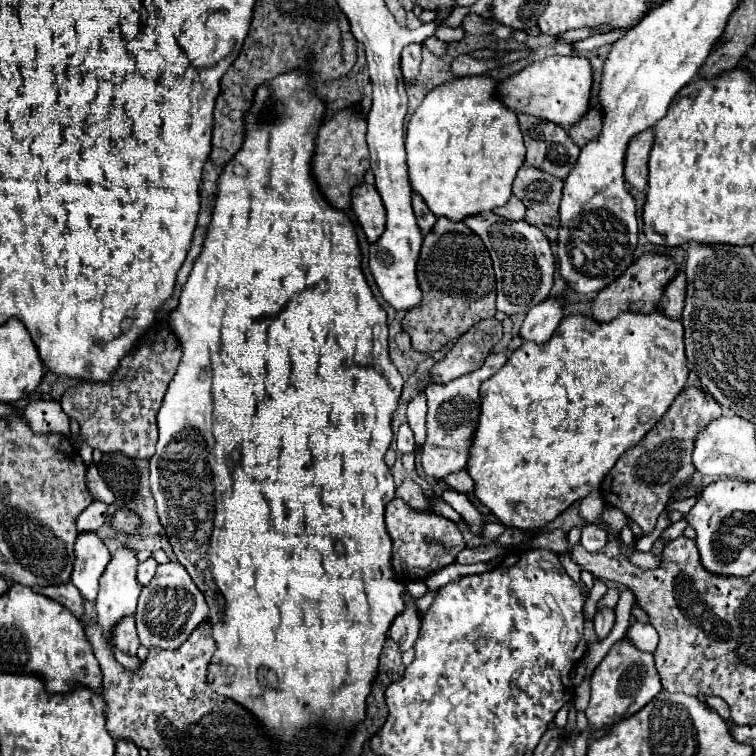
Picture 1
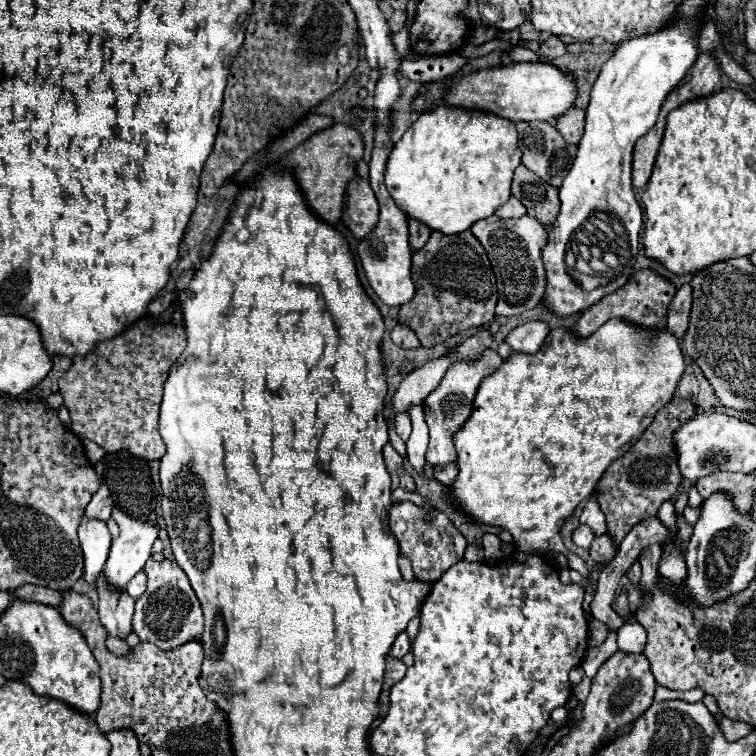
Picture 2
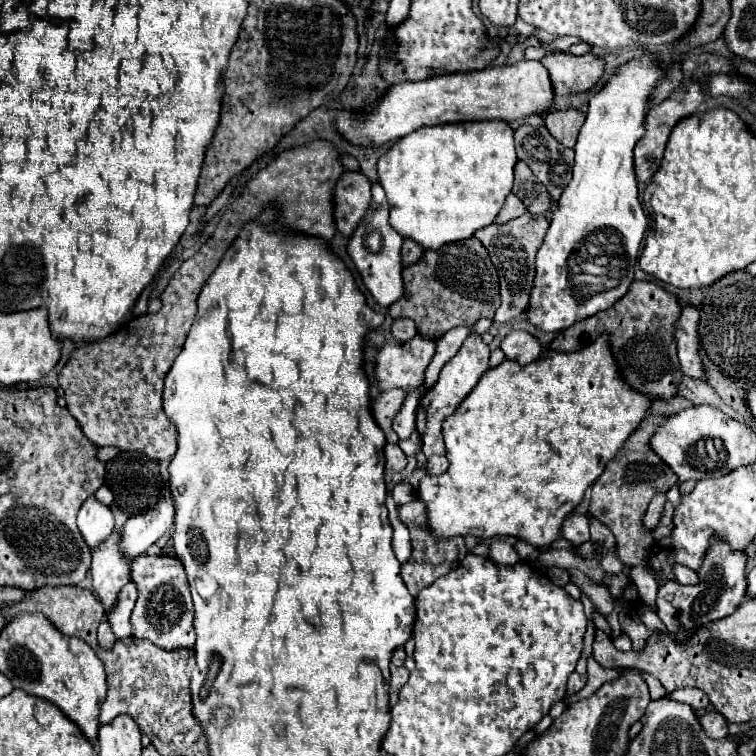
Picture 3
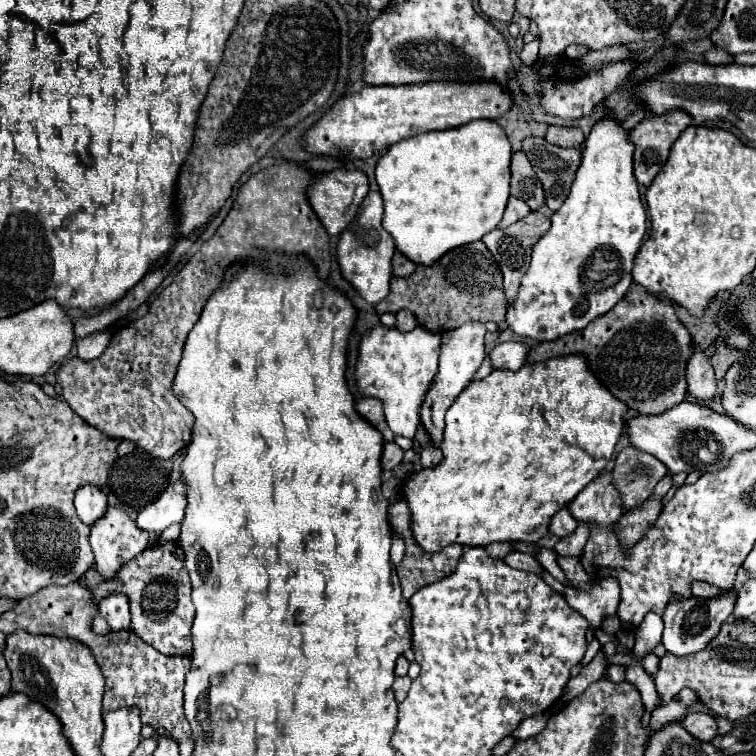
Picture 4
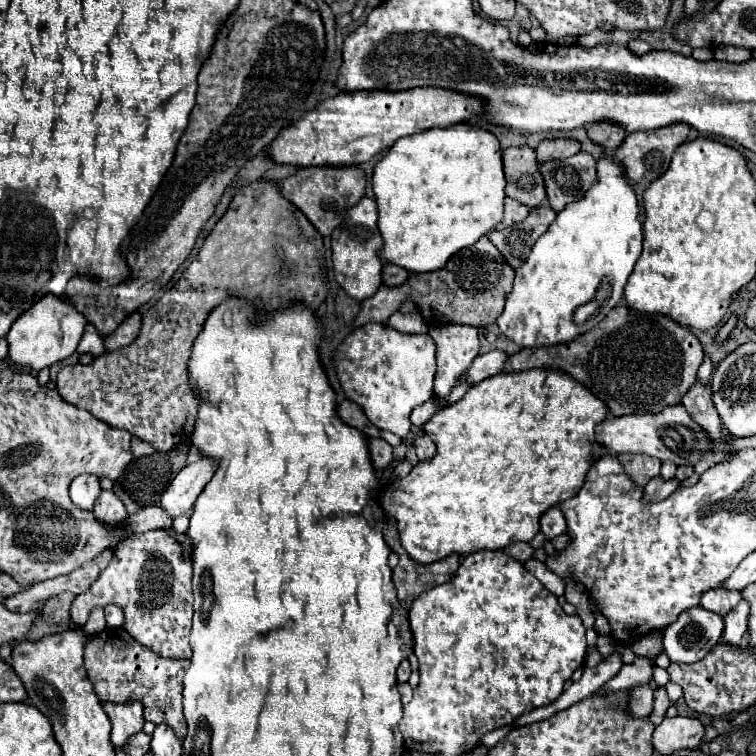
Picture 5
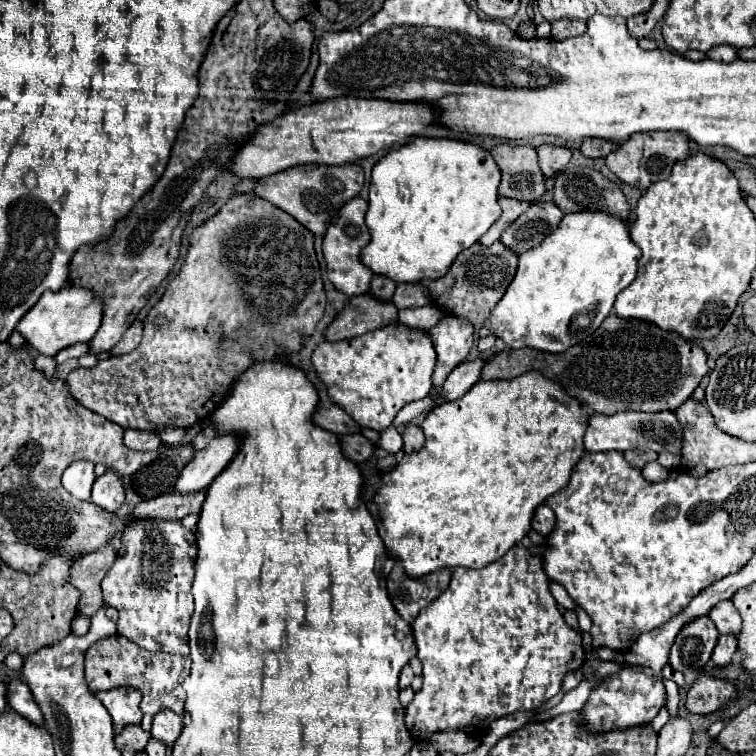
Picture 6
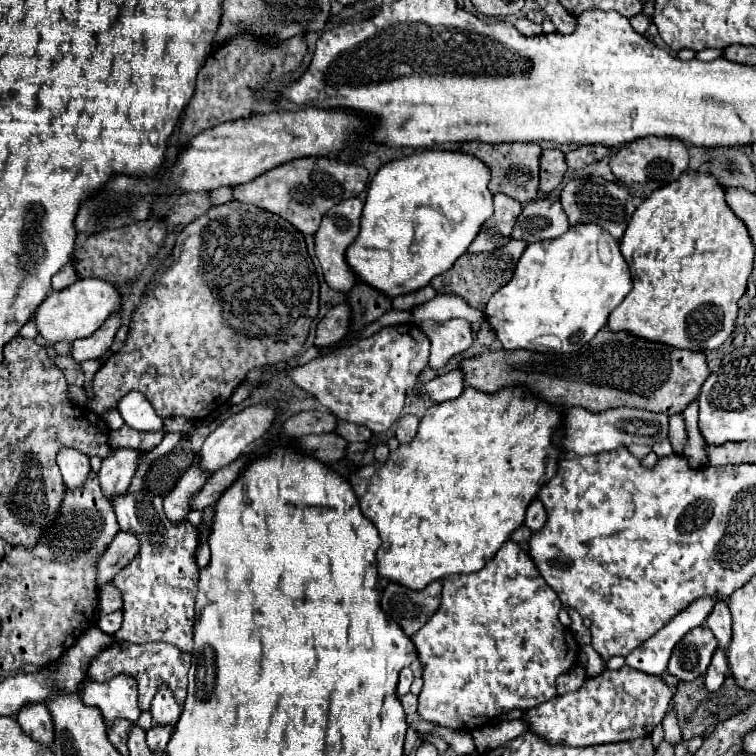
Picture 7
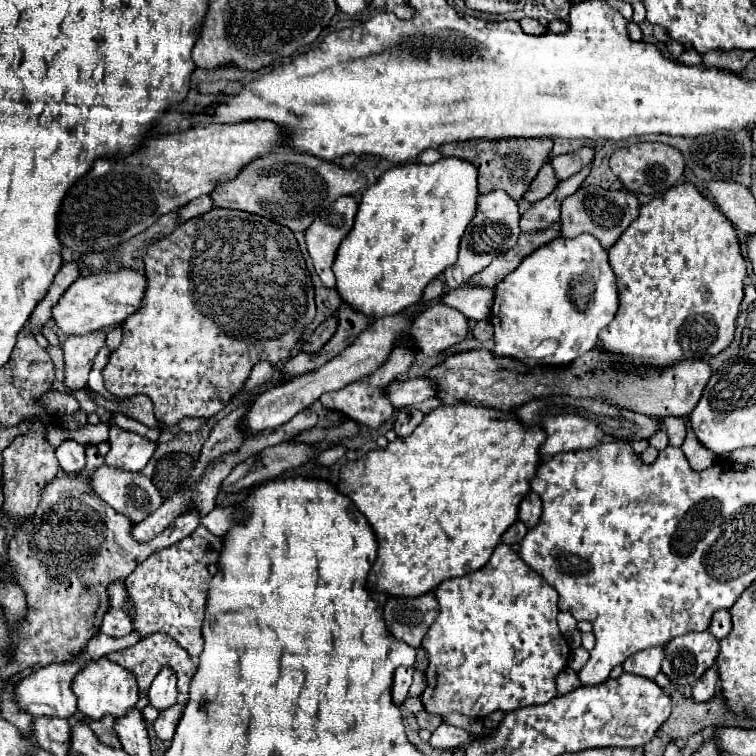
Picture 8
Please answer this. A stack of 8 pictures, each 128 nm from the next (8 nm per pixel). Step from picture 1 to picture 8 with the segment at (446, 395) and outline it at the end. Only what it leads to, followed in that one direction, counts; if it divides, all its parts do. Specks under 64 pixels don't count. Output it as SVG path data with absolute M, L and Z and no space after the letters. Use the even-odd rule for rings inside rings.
M432 304L416 316L410 328L416 346L430 358L440 356L454 344L460 344L468 336L468 320L460 312L452 312L444 304Z

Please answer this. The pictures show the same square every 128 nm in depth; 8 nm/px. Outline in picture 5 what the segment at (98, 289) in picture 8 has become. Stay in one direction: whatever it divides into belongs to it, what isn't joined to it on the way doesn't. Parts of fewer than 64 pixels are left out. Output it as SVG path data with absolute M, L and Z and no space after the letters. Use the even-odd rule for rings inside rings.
M46 294L30 310L26 310L4 336L8 340L8 360L20 368L48 368L68 358L78 348L78 342L84 334L84 326L86 318L80 312L76 312L72 304L54 294Z

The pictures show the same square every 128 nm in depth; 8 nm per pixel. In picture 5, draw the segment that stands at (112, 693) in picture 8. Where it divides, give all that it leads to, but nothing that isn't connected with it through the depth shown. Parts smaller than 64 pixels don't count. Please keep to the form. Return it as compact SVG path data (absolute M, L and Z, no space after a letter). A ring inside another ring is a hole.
M126 702L126 704L102 704L104 712L108 714L112 722L112 732L110 732L110 742L114 748L122 748L130 736L142 730L144 726L144 716L142 716L142 704L138 702Z

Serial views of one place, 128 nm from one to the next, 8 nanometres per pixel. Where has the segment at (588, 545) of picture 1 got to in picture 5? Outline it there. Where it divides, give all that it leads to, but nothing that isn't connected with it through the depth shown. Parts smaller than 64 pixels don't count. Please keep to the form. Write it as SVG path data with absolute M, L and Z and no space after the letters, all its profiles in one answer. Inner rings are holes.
M558 506L550 508L542 518L540 518L540 526L542 526L542 532L548 536L548 538L556 538L560 534L566 532L566 520L564 520L564 514L560 512Z

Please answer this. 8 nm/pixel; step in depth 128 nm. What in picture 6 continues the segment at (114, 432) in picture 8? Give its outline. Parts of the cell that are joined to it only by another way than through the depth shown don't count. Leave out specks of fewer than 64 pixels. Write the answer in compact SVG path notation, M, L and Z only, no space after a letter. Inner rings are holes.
M106 472L104 476L96 478L92 488L92 502L104 510L116 512L124 502L124 488L122 488L120 476Z

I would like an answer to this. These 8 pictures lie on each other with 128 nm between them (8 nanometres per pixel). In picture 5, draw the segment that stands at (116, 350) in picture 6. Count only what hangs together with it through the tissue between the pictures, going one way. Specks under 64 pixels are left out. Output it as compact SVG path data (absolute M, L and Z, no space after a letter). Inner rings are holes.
M132 312L130 316L124 318L124 322L110 334L104 338L104 346L106 350L118 350L118 348L124 348L128 346L136 336L138 336L138 330L140 330L140 312Z

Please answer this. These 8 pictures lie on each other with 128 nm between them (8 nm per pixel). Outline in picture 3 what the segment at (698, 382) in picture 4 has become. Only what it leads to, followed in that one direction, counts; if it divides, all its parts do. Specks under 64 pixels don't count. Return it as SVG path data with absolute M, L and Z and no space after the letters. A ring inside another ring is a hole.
M692 304L682 306L680 318L676 322L676 346L678 346L678 358L680 358L680 366L682 372L690 378L700 378L704 380L706 374L702 370L700 358L698 358L698 310Z

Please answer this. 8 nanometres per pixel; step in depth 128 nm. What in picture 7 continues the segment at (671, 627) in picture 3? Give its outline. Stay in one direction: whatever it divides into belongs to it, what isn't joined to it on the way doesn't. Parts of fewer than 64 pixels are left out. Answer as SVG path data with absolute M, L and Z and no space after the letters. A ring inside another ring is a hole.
M698 626L690 630L672 650L668 672L678 680L694 680L702 676L716 650L716 640L710 628Z

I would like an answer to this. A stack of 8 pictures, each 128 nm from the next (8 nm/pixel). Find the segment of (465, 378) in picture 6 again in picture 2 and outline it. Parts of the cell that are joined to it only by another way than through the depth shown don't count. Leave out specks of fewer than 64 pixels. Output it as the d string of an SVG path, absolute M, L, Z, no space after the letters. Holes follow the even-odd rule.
M532 320L526 324L520 324L518 328L514 328L506 342L512 346L512 350L516 352L526 352L526 354L534 354L542 348L546 336L550 332L550 326L542 320Z

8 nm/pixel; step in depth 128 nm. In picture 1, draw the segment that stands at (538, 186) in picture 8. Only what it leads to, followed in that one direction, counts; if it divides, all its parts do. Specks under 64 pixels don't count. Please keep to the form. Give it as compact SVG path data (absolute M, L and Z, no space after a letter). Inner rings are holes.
M590 108L590 112L576 124L570 128L570 138L582 148L584 144L596 140L600 136L600 130L602 130L602 110L596 110L596 108Z

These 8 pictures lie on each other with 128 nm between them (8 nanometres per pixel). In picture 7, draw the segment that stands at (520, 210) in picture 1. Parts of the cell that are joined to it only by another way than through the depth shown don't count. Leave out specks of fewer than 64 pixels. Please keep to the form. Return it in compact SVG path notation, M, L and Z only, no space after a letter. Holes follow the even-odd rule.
M496 194L494 196L494 216L490 222L482 226L482 232L476 236L474 244L470 244L468 252L488 252L494 250L510 240L512 226L520 214L520 202L506 196Z

